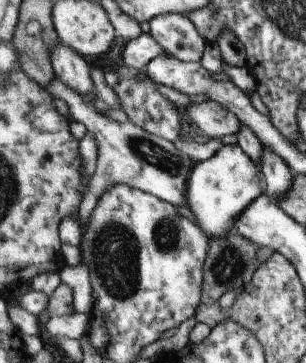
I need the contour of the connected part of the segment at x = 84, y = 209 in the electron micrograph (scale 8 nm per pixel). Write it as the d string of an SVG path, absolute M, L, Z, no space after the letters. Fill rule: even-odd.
M54 77L53 80L49 80L49 84L43 90L52 99L59 98L67 104L70 118L83 124L96 144L95 169L79 204L78 226L80 229L87 224L91 210L97 204L97 198L101 196L101 192L113 184L125 184L129 188L149 193L168 204L185 206L185 184L194 163L187 154L177 150L171 142L145 132L133 122L114 122L96 109L93 103L83 102L83 96L67 88L59 78Z

